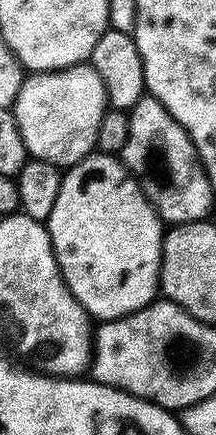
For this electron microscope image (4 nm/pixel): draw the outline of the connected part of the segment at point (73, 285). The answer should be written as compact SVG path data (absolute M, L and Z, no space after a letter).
M94 152L68 167L61 175L61 187L48 216L47 229L67 288L94 319L123 318L158 297L163 223L149 197L141 191L140 181L130 174L120 157Z

